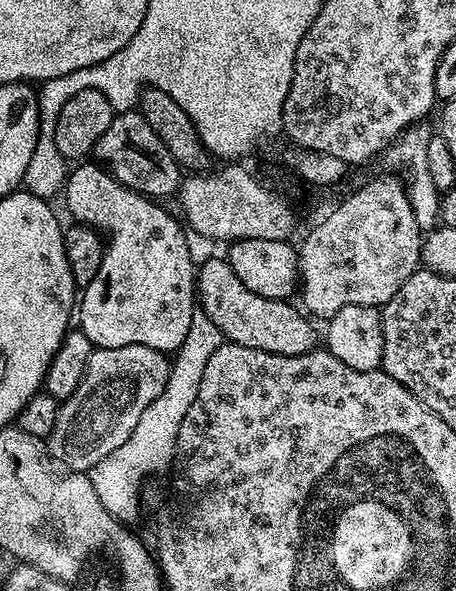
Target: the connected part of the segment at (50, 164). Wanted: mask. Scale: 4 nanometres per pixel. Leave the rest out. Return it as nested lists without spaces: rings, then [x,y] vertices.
[[[106,57],[106,60],[100,61],[97,65],[72,70],[70,73],[63,74],[62,77],[50,78],[39,86],[37,92],[39,133],[22,182],[25,190],[31,192],[32,195],[50,201],[54,199],[55,194],[57,196],[63,190],[67,182],[68,161],[58,153],[58,145],[54,142],[54,128],[57,125],[58,116],[62,106],[84,89],[96,89],[104,95],[104,87],[100,87],[100,71],[108,71],[108,63],[112,63],[112,57]]]

